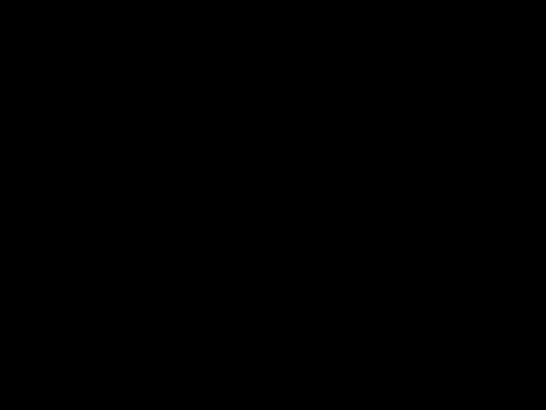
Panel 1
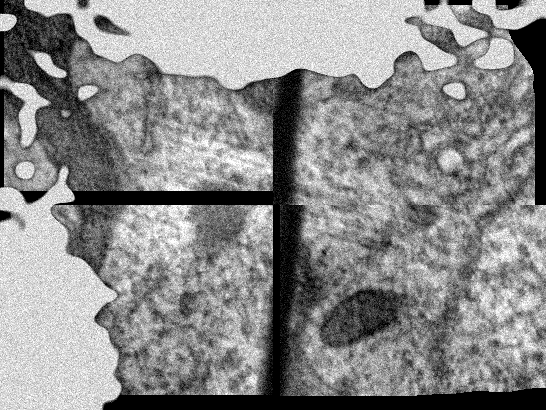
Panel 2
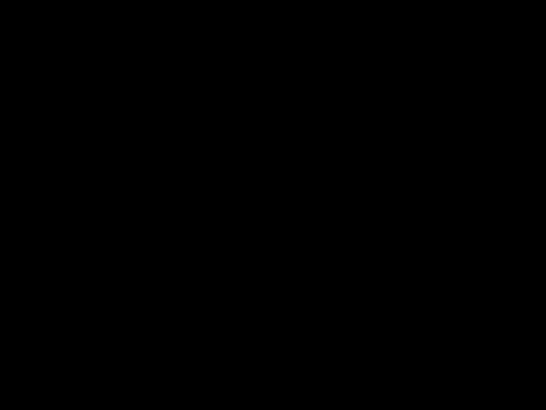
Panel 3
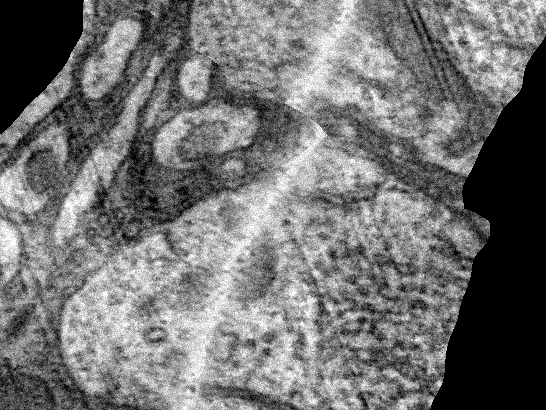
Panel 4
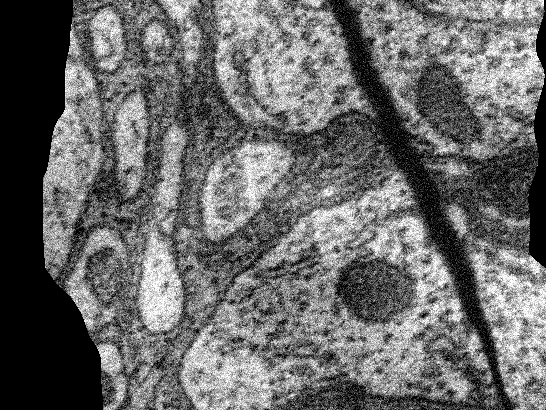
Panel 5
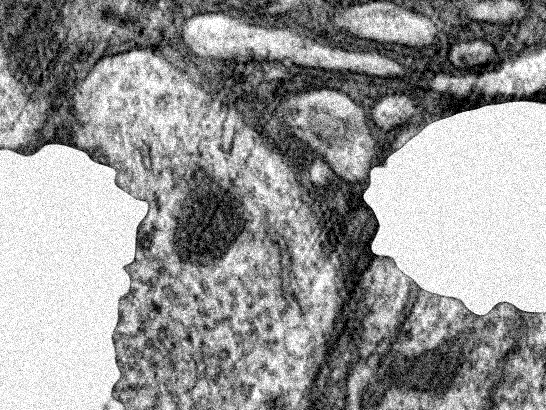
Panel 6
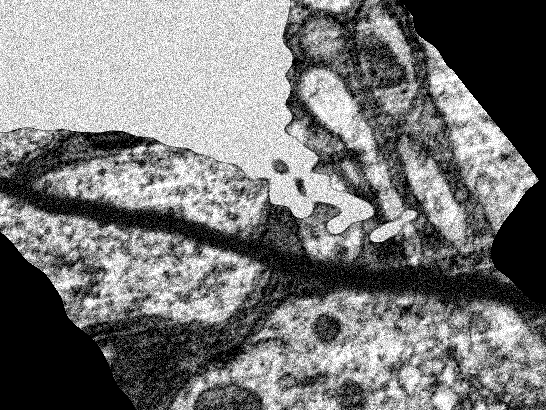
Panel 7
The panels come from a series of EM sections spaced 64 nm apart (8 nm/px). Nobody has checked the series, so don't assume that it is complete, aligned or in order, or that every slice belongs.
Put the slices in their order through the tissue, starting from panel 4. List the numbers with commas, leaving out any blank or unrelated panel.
4, 6, 5, 2, 7

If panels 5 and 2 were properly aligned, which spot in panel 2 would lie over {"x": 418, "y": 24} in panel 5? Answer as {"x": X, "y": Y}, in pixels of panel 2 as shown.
{"x": 447, "y": 289}

